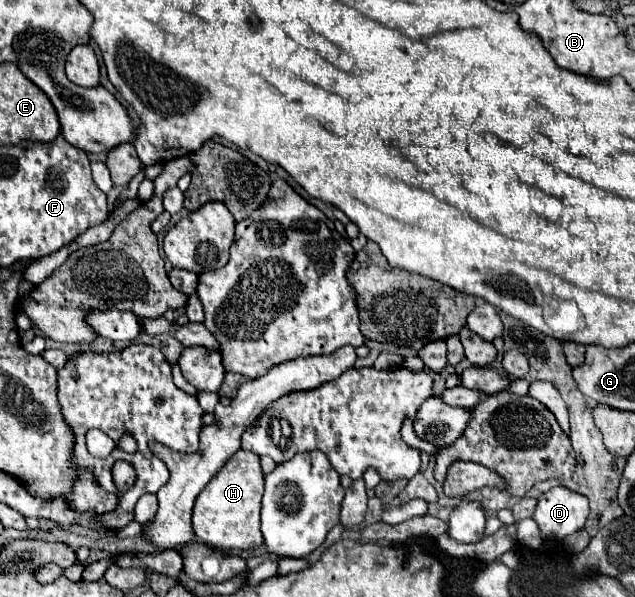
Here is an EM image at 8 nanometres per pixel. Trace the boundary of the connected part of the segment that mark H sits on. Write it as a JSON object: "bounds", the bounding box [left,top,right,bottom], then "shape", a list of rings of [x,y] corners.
{"bounds":[193,451,263,549],"shape":[[[237,451],[225,467],[199,493],[193,507],[193,529],[197,541],[213,549],[255,549],[263,543],[259,531],[259,509],[263,497],[263,473],[255,453]]]}

